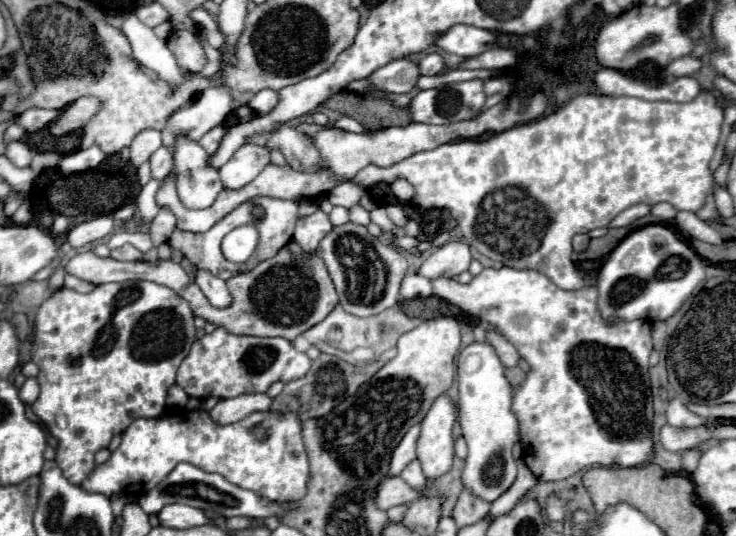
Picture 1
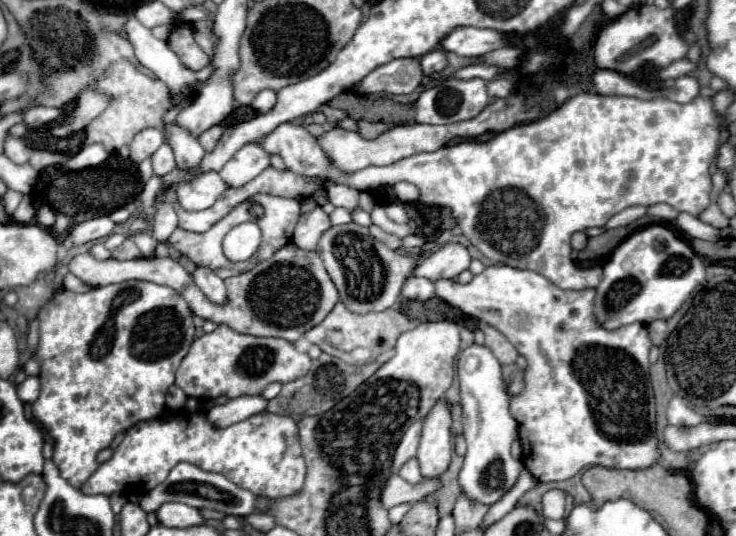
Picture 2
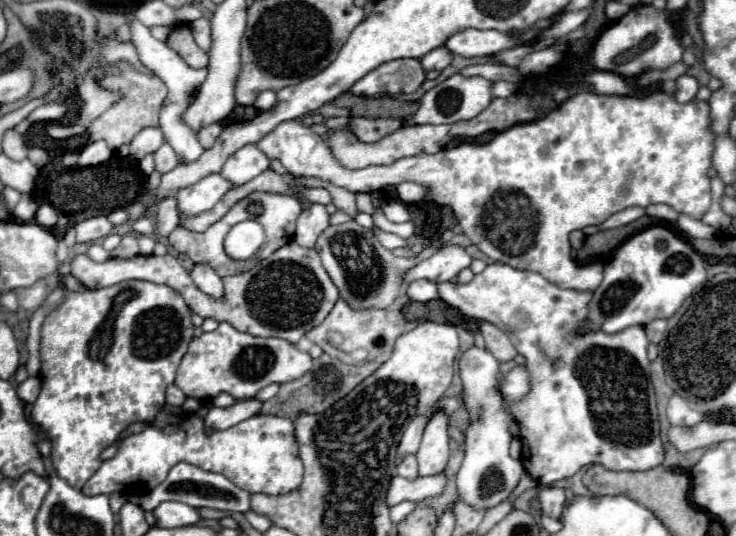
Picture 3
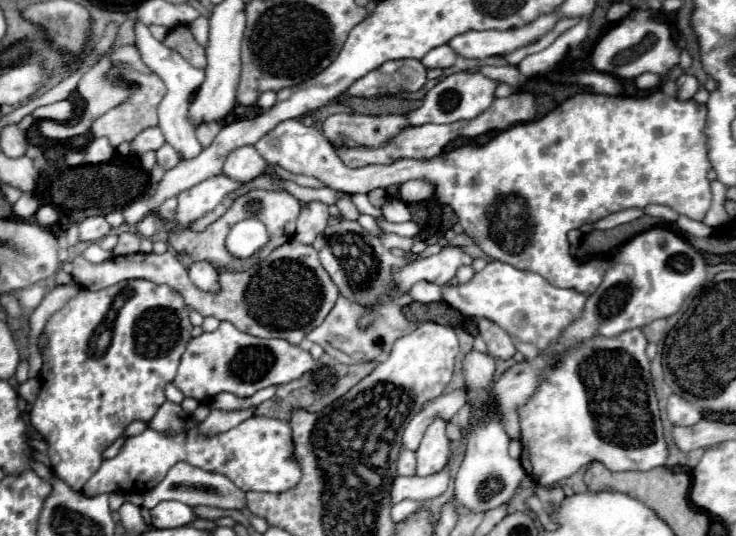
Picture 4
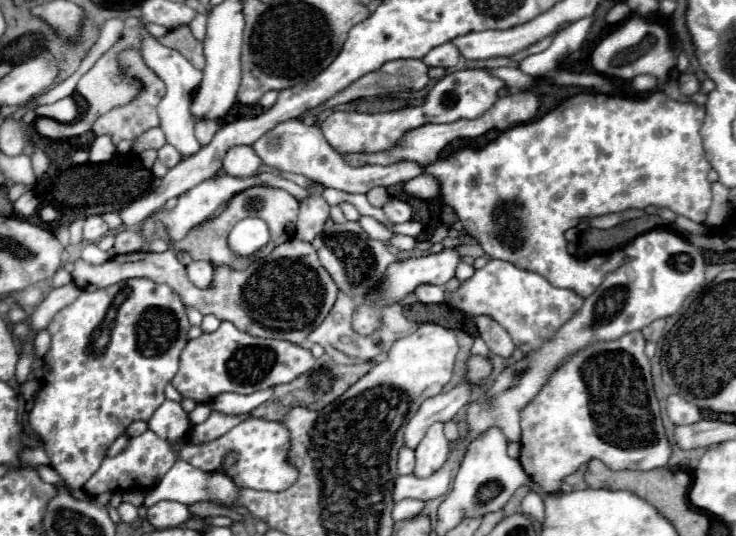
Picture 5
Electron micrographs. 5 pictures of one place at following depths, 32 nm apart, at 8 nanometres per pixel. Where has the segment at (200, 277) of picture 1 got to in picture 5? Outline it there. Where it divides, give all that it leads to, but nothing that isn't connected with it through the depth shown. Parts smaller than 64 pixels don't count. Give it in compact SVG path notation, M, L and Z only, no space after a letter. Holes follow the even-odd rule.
M204 260L188 264L188 278L198 286L198 288L210 288L214 280L214 266L206 264Z

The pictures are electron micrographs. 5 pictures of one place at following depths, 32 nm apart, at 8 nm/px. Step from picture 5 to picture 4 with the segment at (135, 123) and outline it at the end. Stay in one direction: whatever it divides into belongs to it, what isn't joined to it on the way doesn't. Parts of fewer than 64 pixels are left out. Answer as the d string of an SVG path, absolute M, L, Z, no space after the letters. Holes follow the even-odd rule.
M110 48L106 52L106 56L114 62L114 66L110 70L110 82L124 86L128 90L128 100L114 106L104 116L96 118L92 122L92 128L90 128L90 134L94 138L108 138L112 148L118 148L122 142L132 142L134 136L138 136L144 128L158 126L158 112L156 110L158 110L158 104L162 102L162 98L166 96L166 86L154 72L150 72L144 66L140 68L136 64L128 64L130 62L130 52L134 52L134 50Z

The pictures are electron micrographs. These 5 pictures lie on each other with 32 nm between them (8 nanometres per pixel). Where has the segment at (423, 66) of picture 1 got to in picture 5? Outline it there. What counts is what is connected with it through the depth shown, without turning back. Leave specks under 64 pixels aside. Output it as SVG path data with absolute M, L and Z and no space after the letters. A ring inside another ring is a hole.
M446 42L446 44L442 44L442 46L432 48L432 50L422 58L422 62L424 62L426 66L452 68L452 66L456 66L458 58L460 58L460 52L456 50L456 46L450 44L450 42Z

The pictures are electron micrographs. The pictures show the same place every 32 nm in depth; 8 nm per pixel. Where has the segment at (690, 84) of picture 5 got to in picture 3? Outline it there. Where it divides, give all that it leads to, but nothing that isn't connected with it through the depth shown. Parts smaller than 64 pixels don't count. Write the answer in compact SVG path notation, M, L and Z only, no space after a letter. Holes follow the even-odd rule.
M684 74L684 76L680 76L680 78L676 80L676 90L672 92L672 98L674 98L676 102L690 102L690 100L696 98L698 88L700 88L700 86L698 86L696 78Z

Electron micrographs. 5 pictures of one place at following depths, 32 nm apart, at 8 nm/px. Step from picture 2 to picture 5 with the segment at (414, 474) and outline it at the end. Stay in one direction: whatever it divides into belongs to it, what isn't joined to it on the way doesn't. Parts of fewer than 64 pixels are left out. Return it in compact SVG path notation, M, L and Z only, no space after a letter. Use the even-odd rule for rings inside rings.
M402 448L398 456L398 474L412 474L414 472L414 450Z

